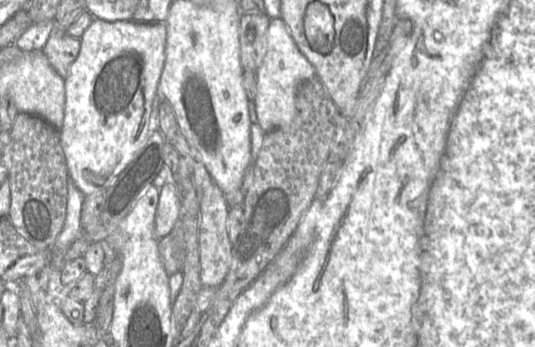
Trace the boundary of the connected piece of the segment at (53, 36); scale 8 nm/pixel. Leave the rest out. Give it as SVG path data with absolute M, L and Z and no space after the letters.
M56 25L42 49L49 64L63 78L67 76L79 51L80 40L69 36L65 29L59 29Z

